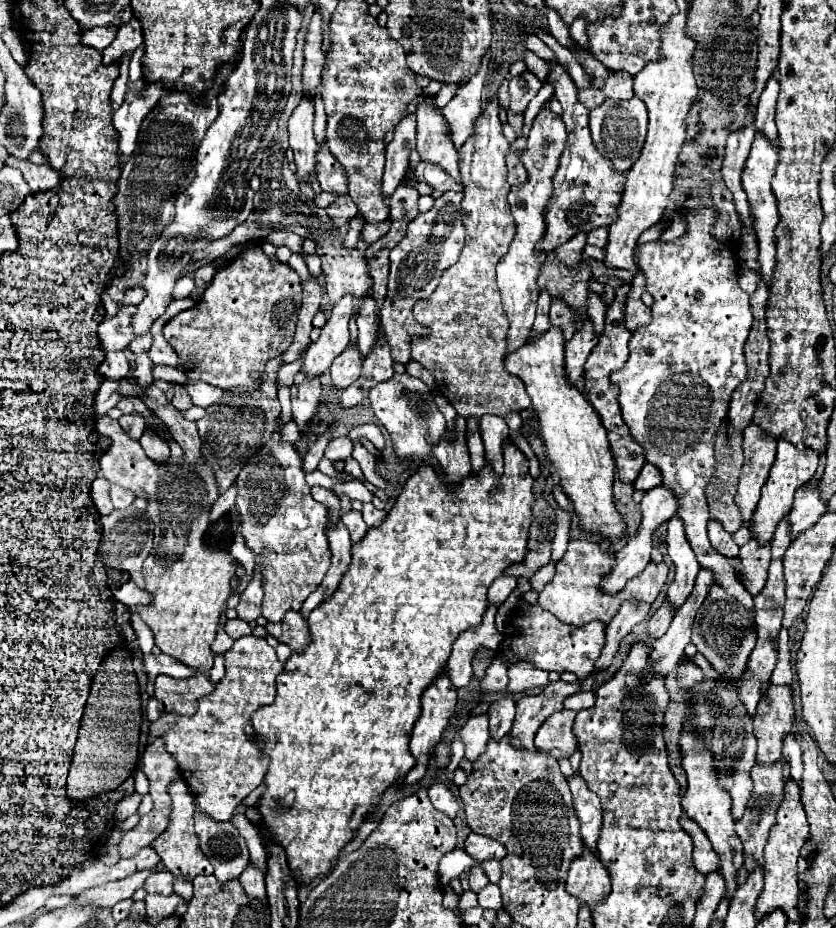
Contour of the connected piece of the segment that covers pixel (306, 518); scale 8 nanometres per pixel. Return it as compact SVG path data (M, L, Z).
M281 420L269 442L261 446L237 476L241 514L241 532L247 546L255 554L263 554L265 566L265 598L263 616L269 622L283 620L287 610L301 608L305 598L321 584L331 566L331 550L327 542L327 508L311 498L305 472L293 444L281 440Z

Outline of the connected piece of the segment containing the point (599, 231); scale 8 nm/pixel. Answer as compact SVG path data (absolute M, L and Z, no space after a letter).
M595 228L595 230L591 230L591 234L587 234L587 242L591 242L593 246L599 246L599 248L603 248L603 246L606 246L607 241L607 228Z

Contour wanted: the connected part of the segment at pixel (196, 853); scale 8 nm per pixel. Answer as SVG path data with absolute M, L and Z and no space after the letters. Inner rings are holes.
M175 780L175 784L171 784L171 798L173 798L173 812L171 812L171 824L167 826L167 830L151 842L151 846L157 850L157 854L161 856L161 860L165 862L165 868L173 872L173 876L187 876L193 878L195 874L213 874L211 862L207 860L207 856L201 852L199 848L199 840L193 832L193 796L191 790L187 788L185 780Z

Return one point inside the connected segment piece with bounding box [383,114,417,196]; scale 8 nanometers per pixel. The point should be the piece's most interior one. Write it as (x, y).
(399, 148)

